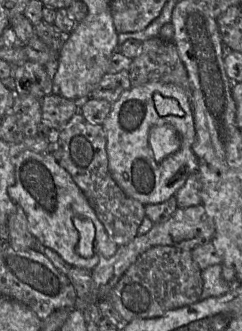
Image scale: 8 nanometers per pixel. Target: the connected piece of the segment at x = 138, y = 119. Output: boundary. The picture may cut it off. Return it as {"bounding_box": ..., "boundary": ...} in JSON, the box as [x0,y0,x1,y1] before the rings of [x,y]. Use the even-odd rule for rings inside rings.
{"bounding_box":[102,82,198,205],"boundary":[[[150,82],[131,87],[112,104],[102,126],[112,178],[127,196],[143,205],[162,203],[175,196],[187,178],[198,170],[198,161],[192,149],[196,138],[192,104],[186,93],[175,85]],[[175,102],[184,110],[181,117],[172,115],[174,108],[178,108]],[[161,125],[173,127],[181,140],[180,148],[163,159],[156,152],[157,139],[151,137],[151,131]]]}

